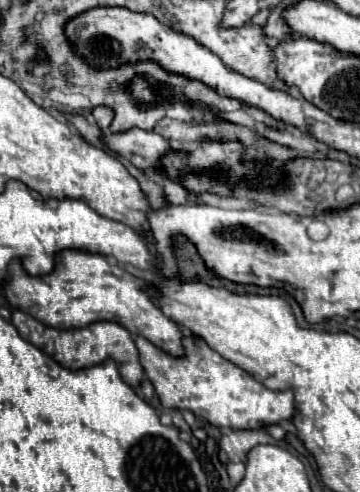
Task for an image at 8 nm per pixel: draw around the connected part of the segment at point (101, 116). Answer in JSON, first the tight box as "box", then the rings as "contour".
{"box":[91,107,113,133],"contour":[[[95,107],[91,113],[93,113],[93,119],[95,119],[97,127],[99,127],[103,133],[107,133],[107,129],[109,129],[109,125],[111,125],[111,121],[113,121],[113,111],[111,111],[109,107]]]}

